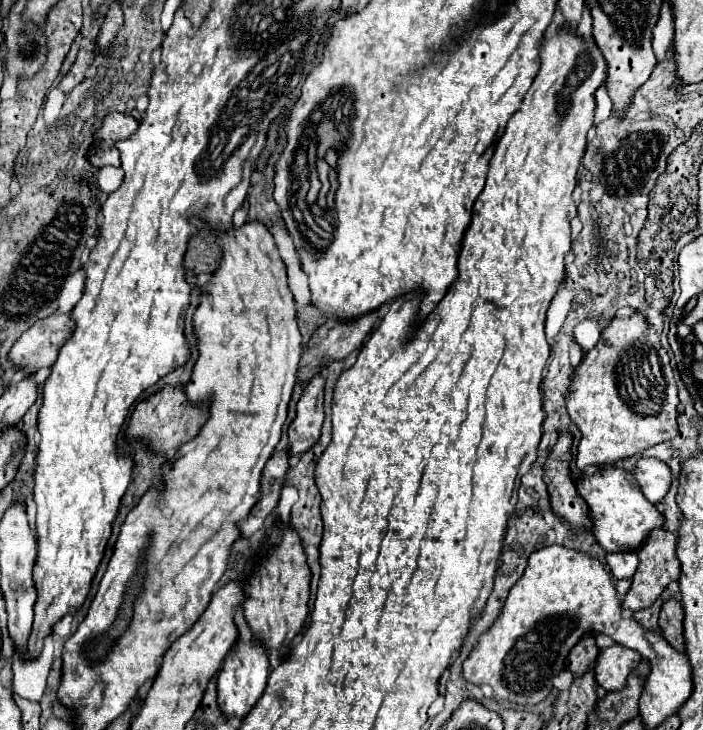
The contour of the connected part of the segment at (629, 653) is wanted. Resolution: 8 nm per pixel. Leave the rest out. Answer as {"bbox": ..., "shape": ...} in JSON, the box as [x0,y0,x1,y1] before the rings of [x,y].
{"bbox":[593,644,641,692],"shape":[[[619,644],[603,648],[599,650],[599,656],[593,668],[595,680],[607,692],[621,690],[625,686],[627,676],[639,662],[641,662],[641,654],[631,648],[623,648]]]}

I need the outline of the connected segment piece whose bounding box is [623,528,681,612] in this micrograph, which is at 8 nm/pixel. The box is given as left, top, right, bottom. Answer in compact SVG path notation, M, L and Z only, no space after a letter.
M663 528L651 530L649 538L639 548L639 566L637 566L635 576L633 576L631 590L623 598L623 608L637 612L637 610L651 606L659 598L659 594L667 588L667 584L679 578L679 574L681 574L681 564L675 556L675 536Z

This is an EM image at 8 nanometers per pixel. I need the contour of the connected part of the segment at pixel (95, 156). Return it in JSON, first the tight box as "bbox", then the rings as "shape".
{"bbox":[87,114,137,168],"shape":[[[107,114],[103,118],[101,128],[95,134],[95,142],[87,152],[87,160],[91,166],[101,168],[101,166],[119,166],[119,152],[115,148],[115,142],[129,138],[137,130],[137,120],[129,114]]]}

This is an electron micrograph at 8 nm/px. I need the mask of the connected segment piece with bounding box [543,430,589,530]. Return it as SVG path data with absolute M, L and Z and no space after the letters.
M559 430L557 442L551 446L551 452L543 464L543 480L551 496L551 508L561 518L567 518L575 530L589 526L587 504L577 494L577 488L571 480L569 462L571 462L571 444L573 434L569 430Z

